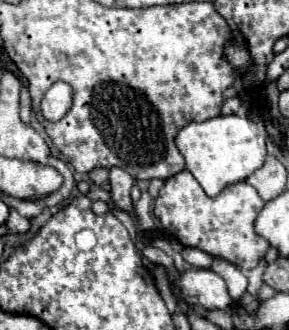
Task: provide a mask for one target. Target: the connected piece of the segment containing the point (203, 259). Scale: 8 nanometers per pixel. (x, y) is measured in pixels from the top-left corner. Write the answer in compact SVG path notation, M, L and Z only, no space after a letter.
M184 248L184 250L182 250L182 258L184 258L188 264L196 266L196 268L210 268L210 266L212 266L212 260L214 260L210 254L204 254L204 252L192 250L192 248Z

